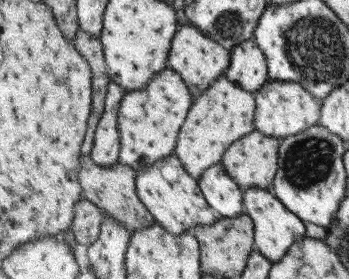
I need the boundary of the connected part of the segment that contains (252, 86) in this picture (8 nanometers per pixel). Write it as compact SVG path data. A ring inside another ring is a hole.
M254 38L240 42L231 49L225 76L249 92L255 92L269 80L265 55Z

